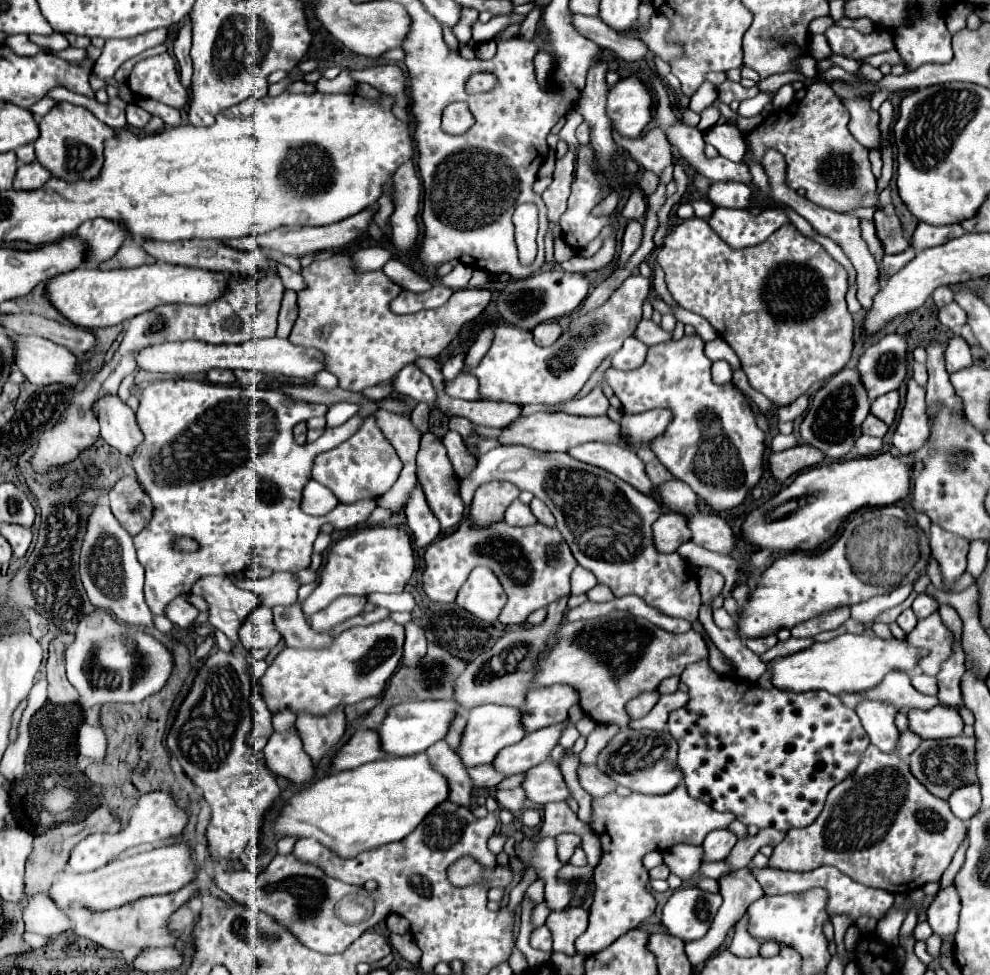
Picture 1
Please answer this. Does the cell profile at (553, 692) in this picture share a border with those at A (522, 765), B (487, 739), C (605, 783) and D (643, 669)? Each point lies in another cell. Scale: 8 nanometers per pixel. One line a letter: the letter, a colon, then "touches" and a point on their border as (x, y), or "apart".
A: touches (545, 726)
B: touches (521, 721)
C: apart
D: touches (559, 684)

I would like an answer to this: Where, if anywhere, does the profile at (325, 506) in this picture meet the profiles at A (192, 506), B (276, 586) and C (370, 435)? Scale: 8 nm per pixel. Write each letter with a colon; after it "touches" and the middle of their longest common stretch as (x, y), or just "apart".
A: touches (304, 511)
B: apart
C: touches (326, 488)

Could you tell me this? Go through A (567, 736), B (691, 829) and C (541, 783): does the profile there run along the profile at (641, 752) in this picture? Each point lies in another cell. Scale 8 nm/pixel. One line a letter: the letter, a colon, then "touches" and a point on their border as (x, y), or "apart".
A: apart
B: touches (655, 794)
C: apart

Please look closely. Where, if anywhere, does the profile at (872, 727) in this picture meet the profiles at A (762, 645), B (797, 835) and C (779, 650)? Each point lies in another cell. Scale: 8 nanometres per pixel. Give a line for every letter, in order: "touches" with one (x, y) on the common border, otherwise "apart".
A: apart
B: touches (880, 749)
C: apart

